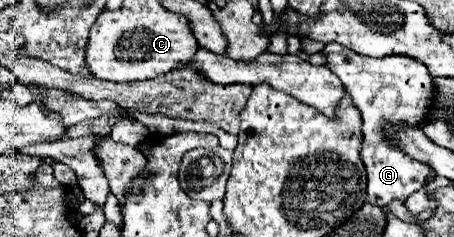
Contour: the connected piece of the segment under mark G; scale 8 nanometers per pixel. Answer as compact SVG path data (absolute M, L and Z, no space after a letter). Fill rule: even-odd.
M329 43L323 53L329 59L327 67L341 79L345 91L353 97L363 117L361 159L367 169L367 203L389 207L393 201L405 201L411 193L425 185L431 169L425 163L411 159L405 151L393 149L385 137L385 125L421 127L429 119L435 91L429 69L407 55L387 55L375 59L357 55L355 51L349 51L337 43Z

